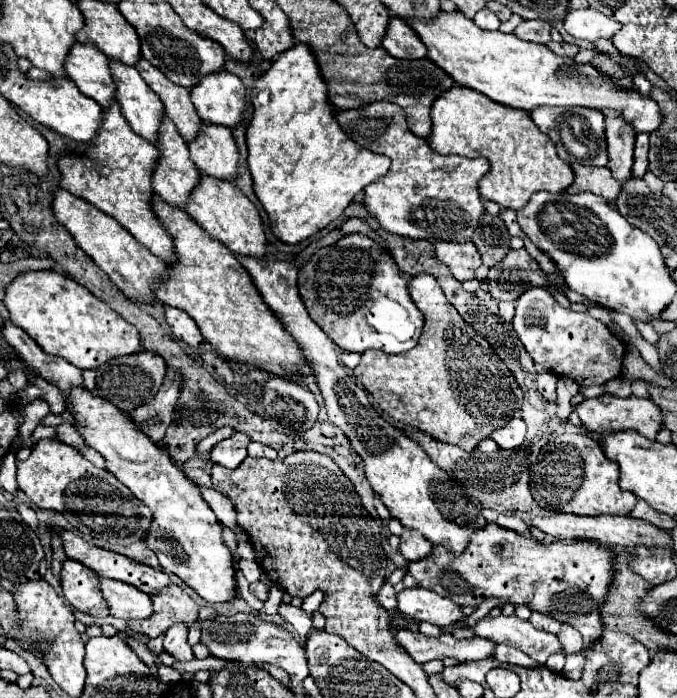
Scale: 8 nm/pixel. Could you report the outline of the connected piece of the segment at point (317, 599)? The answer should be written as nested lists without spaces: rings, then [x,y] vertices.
[[[320,590],[315,591],[310,596],[304,598],[301,609],[307,613],[318,611],[321,602],[323,601],[323,593]]]

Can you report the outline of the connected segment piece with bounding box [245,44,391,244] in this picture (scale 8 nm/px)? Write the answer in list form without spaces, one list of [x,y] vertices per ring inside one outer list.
[[[295,44],[293,48],[279,54],[273,60],[271,68],[261,76],[261,82],[269,91],[252,92],[258,104],[253,108],[253,116],[247,124],[245,134],[249,150],[247,166],[253,176],[253,192],[269,216],[273,236],[285,244],[297,244],[339,218],[349,202],[353,202],[355,194],[383,176],[389,170],[391,162],[381,154],[359,148],[339,128],[333,108],[327,102],[327,84],[323,82],[323,76],[315,64],[315,56],[307,46]]]

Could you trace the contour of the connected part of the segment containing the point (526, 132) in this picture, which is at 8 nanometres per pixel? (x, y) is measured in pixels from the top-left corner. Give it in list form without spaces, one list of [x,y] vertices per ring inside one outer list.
[[[453,86],[451,90],[443,92],[435,102],[431,104],[431,134],[427,138],[429,146],[439,154],[459,154],[459,156],[485,156],[489,160],[489,172],[479,182],[479,192],[483,198],[497,202],[501,208],[513,208],[519,210],[527,204],[531,194],[545,190],[545,192],[563,192],[573,182],[573,170],[571,166],[557,156],[555,144],[547,134],[543,134],[533,122],[531,116],[517,108],[499,106],[497,102],[491,102],[489,98],[483,98],[483,94],[475,94],[475,90],[465,86]]]

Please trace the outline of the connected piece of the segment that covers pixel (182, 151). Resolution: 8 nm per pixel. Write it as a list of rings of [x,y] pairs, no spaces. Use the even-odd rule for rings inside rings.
[[[165,116],[161,126],[159,126],[159,142],[157,142],[157,148],[159,148],[159,158],[157,158],[157,164],[153,168],[153,180],[151,180],[151,188],[155,194],[159,194],[165,202],[173,204],[173,206],[179,206],[183,208],[191,194],[191,190],[195,188],[197,180],[199,180],[199,170],[197,166],[191,162],[189,158],[189,148],[187,148],[187,142],[181,138],[181,134],[177,132],[175,124]]]

